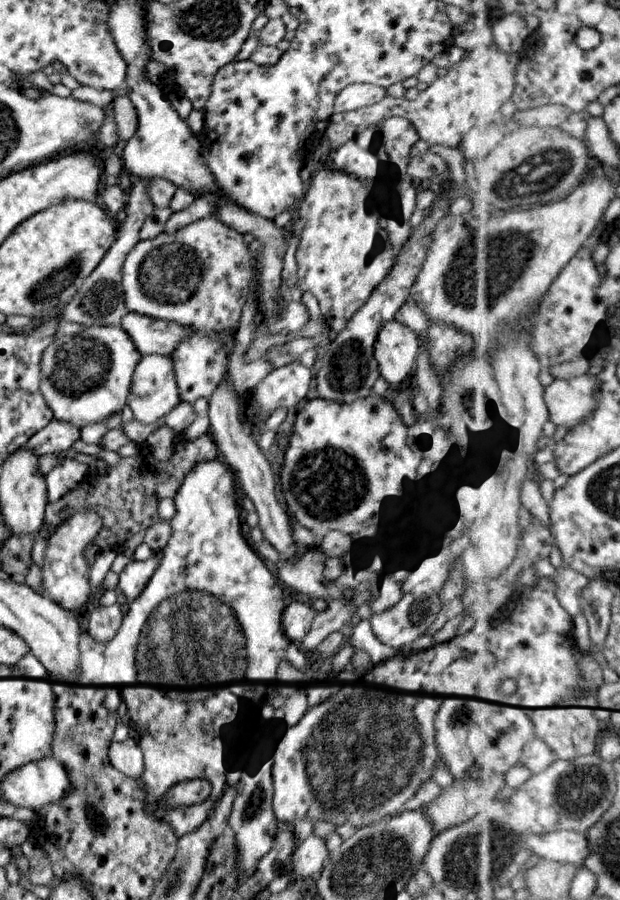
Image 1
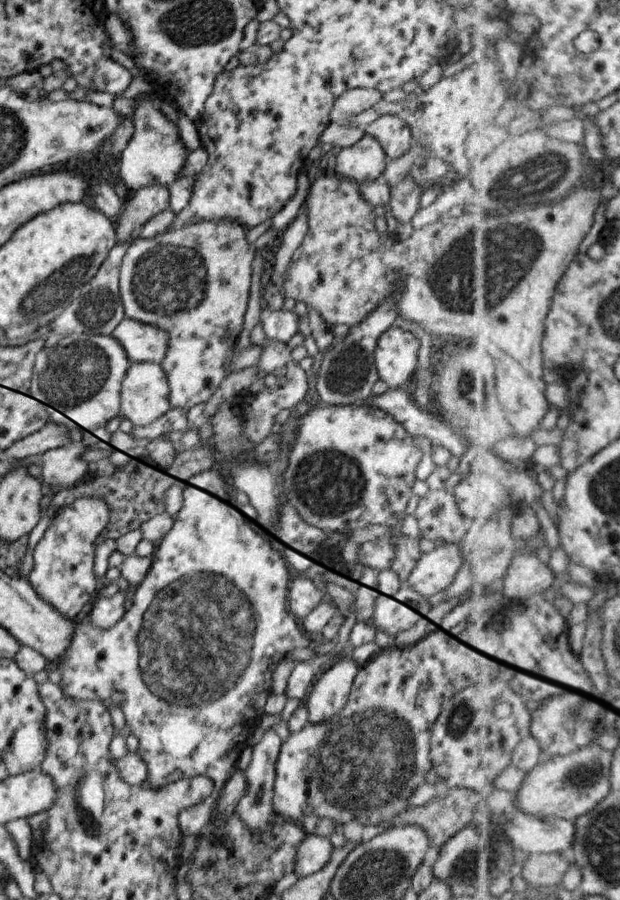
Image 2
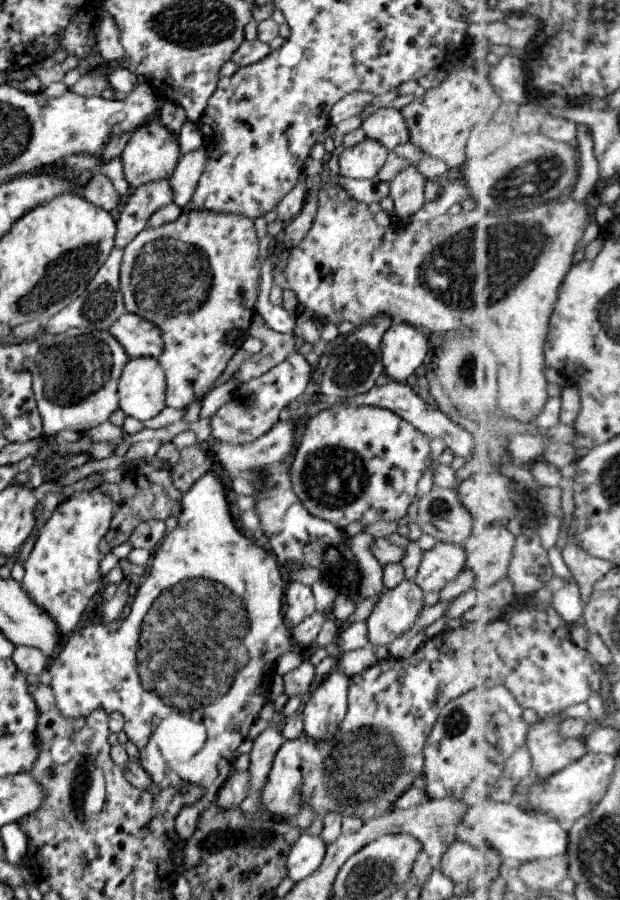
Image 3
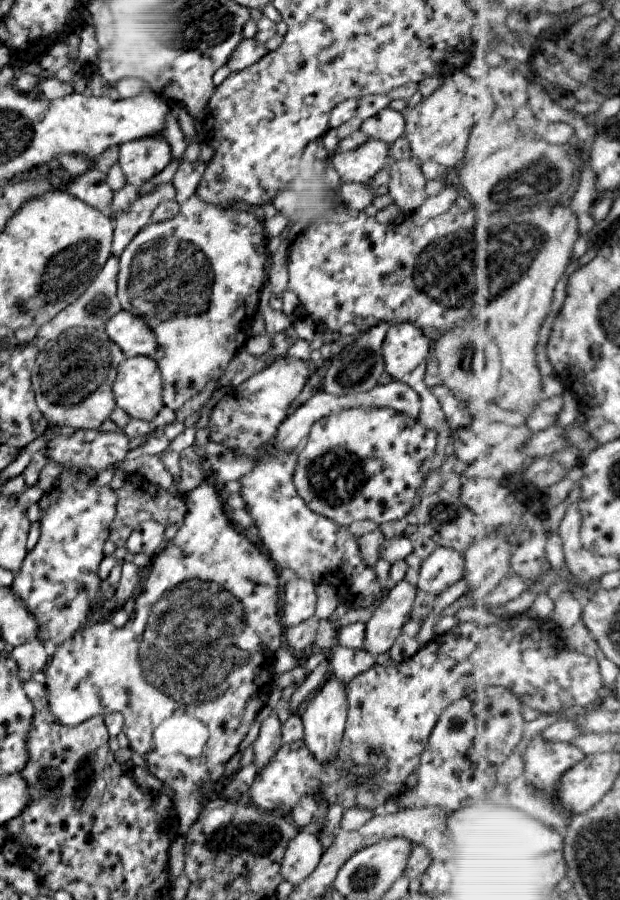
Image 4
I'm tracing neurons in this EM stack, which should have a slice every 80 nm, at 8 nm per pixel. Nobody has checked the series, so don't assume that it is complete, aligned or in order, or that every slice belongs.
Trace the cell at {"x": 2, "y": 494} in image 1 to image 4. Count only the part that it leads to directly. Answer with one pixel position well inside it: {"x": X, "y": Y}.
{"x": 4, "y": 538}

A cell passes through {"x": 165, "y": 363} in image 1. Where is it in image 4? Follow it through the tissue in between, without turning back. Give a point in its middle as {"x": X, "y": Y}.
{"x": 137, "y": 388}

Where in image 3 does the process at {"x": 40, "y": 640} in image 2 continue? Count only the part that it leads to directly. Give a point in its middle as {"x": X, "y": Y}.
{"x": 3, "y": 603}

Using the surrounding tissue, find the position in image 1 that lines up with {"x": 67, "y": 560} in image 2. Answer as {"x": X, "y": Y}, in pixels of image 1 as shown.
{"x": 68, "y": 563}

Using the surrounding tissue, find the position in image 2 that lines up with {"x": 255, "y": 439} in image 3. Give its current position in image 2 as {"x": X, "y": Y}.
{"x": 252, "y": 445}

